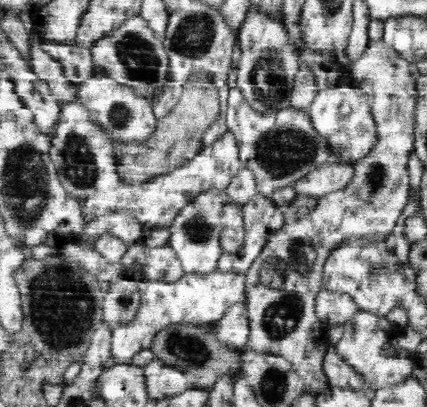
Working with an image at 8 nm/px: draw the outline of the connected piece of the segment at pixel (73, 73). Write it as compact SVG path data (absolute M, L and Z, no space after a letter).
M46 40L43 48L63 66L65 77L77 88L77 93L80 85L93 77L95 65L91 50L77 43L56 44Z

